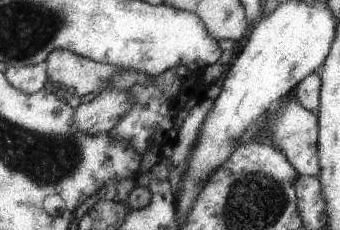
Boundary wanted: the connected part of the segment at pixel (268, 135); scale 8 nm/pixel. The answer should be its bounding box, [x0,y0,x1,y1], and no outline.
[236,101,321,177]

